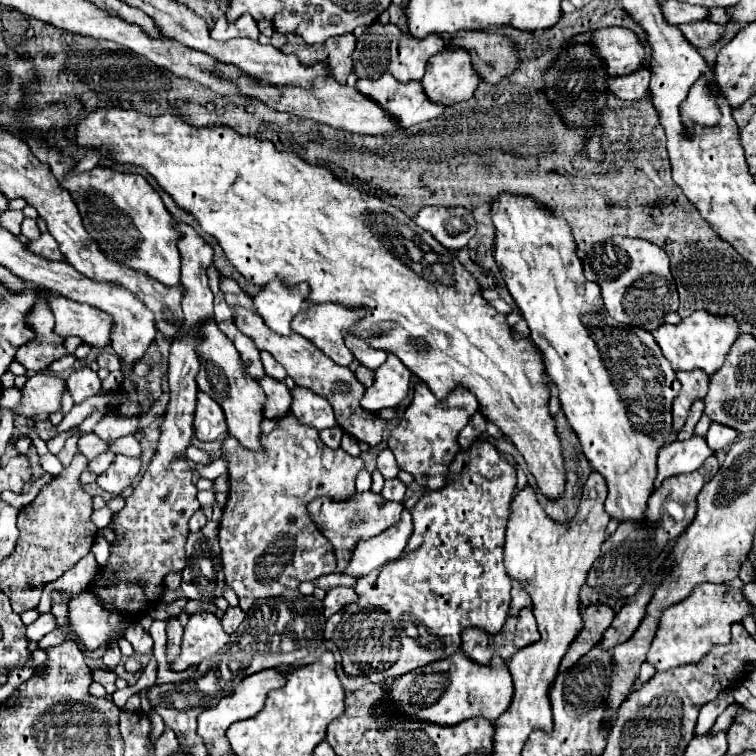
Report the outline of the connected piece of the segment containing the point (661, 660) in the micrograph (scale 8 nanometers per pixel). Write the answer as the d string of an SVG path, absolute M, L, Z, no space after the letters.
M711 582L697 584L685 600L673 604L663 612L661 624L647 654L647 662L651 662L657 670L669 670L683 664L697 664L711 652L713 646L727 644L731 640L731 624L741 624L751 614L753 604L745 598L741 588L729 588L727 584Z

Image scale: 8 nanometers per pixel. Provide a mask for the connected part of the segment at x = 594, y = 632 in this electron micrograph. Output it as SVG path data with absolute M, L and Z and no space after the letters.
M593 604L583 610L583 632L573 642L573 648L569 652L577 652L577 658L585 656L603 636L603 632L611 626L615 618L615 612L609 604Z

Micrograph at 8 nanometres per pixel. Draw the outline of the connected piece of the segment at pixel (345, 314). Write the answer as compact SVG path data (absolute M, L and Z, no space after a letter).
M305 304L291 320L291 330L313 342L335 364L349 366L353 354L347 350L343 334L359 316L363 312L351 312L351 308L339 308L339 304Z

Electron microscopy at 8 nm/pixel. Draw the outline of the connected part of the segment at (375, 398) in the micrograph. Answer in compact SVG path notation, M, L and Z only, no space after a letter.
M387 352L387 360L375 370L375 380L365 390L359 404L367 412L393 408L407 396L409 382L411 382L411 372L393 352Z

